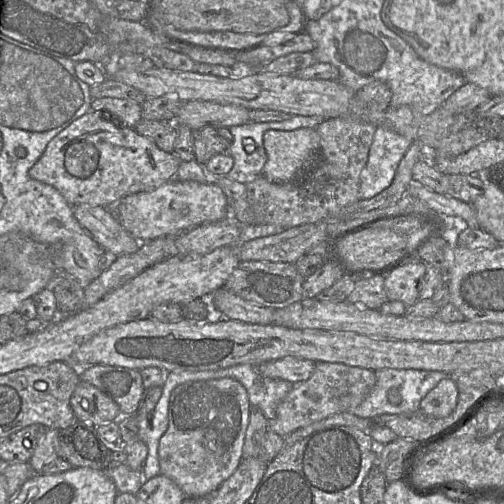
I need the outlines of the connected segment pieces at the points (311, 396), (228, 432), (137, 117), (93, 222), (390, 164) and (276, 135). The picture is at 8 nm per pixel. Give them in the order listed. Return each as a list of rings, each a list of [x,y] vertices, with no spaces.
[[[316,362],[311,377],[305,382],[294,383],[293,388],[279,403],[276,417],[269,420],[269,430],[286,437],[299,428],[342,412],[352,413],[376,384],[373,370],[341,363]]]
[[[219,378],[176,386],[169,399],[168,428],[158,447],[161,474],[174,481],[186,497],[213,494],[243,459],[250,411],[247,390],[235,379]]]
[[[112,97],[93,99],[91,110],[104,112],[105,119],[119,122],[120,126],[127,128],[135,128],[142,119],[141,105],[128,99]]]
[[[87,204],[72,207],[81,227],[109,255],[115,257],[129,255],[141,247],[142,242],[130,235],[106,208]]]
[[[376,127],[368,160],[360,174],[360,200],[368,200],[388,188],[412,141],[385,127]]]
[[[302,128],[293,131],[270,130],[264,133],[263,146],[267,161],[261,176],[275,184],[298,180],[319,148],[316,129]]]

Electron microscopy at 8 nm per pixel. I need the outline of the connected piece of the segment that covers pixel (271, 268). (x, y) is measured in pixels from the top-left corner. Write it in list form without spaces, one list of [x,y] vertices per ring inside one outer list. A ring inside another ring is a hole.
[[[246,261],[240,262],[222,288],[259,306],[279,309],[304,299],[304,281],[305,279],[298,273],[294,264]]]

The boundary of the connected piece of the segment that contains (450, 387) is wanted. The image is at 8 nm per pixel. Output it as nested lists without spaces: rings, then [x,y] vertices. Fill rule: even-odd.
[[[445,378],[422,399],[420,411],[434,418],[448,417],[456,409],[458,397],[456,382]]]

